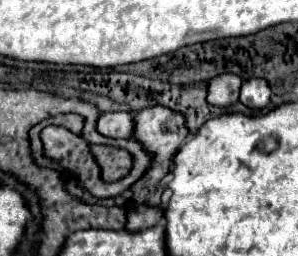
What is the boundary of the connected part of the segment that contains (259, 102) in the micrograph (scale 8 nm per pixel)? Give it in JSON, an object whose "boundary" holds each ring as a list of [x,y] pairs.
{"boundary":[[[251,77],[243,81],[241,85],[241,101],[251,107],[251,109],[263,109],[269,103],[271,97],[271,87],[267,79],[261,77]]]}

